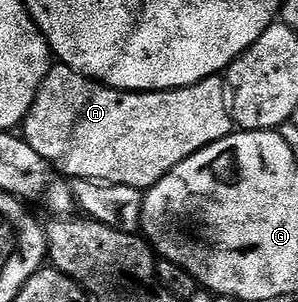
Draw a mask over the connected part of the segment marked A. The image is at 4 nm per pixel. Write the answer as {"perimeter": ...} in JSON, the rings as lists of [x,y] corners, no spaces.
{"perimeter":[[[63,65],[48,72],[36,91],[32,107],[22,124],[22,138],[61,176],[69,180],[97,179],[99,183],[130,185],[147,189],[162,181],[186,157],[198,153],[211,143],[233,134],[234,124],[226,102],[226,83],[223,78],[203,79],[189,87],[173,91],[115,91],[96,83],[85,75]]]}

